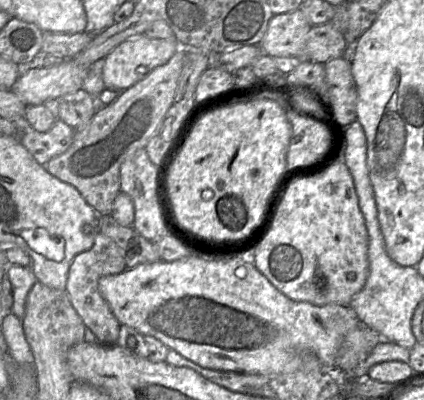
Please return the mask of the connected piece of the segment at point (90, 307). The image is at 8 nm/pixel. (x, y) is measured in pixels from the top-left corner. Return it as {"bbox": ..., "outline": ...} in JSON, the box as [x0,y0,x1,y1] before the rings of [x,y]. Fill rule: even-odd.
{"bbox":[65,233,126,344],"outline":[[[98,233],[92,248],[76,255],[70,265],[65,291],[84,325],[101,344],[116,344],[120,323],[100,294],[98,281],[103,276],[116,275],[126,269],[125,259],[118,245],[108,236]]]}

